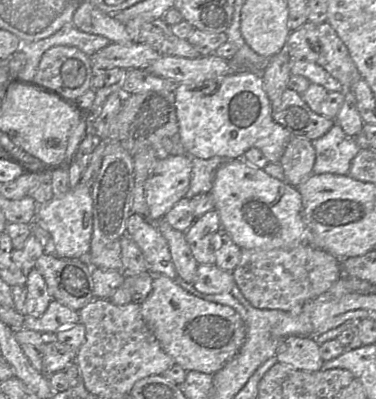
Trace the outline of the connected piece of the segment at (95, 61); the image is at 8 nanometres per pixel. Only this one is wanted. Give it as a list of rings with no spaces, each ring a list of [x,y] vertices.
[[[115,43],[96,51],[90,56],[91,67],[108,69],[119,67],[128,69],[147,69],[160,57],[154,48],[142,43]]]

